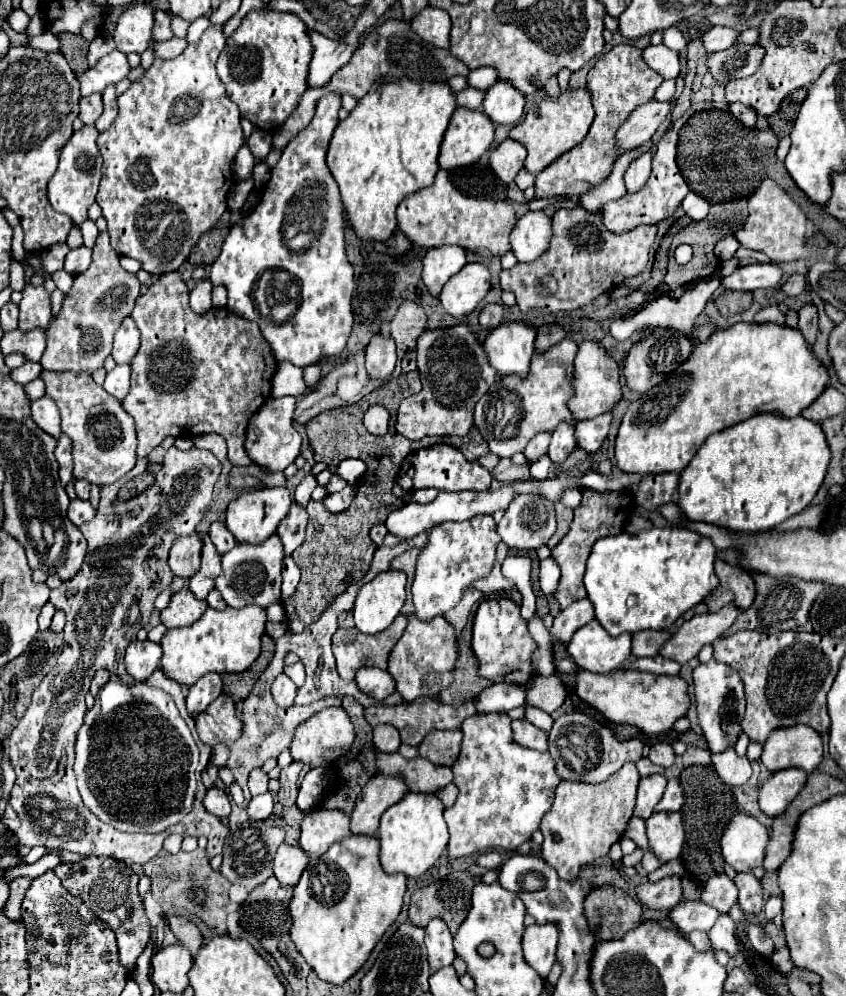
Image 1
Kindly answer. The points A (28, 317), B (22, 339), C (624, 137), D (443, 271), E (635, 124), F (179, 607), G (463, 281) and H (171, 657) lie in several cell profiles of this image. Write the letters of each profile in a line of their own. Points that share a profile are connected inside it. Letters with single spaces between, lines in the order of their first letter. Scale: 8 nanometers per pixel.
A
B
C E
D
F
G
H

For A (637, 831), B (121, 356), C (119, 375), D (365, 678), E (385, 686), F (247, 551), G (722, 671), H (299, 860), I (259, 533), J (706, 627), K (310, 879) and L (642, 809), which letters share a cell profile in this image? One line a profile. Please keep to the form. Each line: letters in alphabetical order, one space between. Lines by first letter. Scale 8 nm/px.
A
B
C
D E
F
G
H
I
J
K
L

